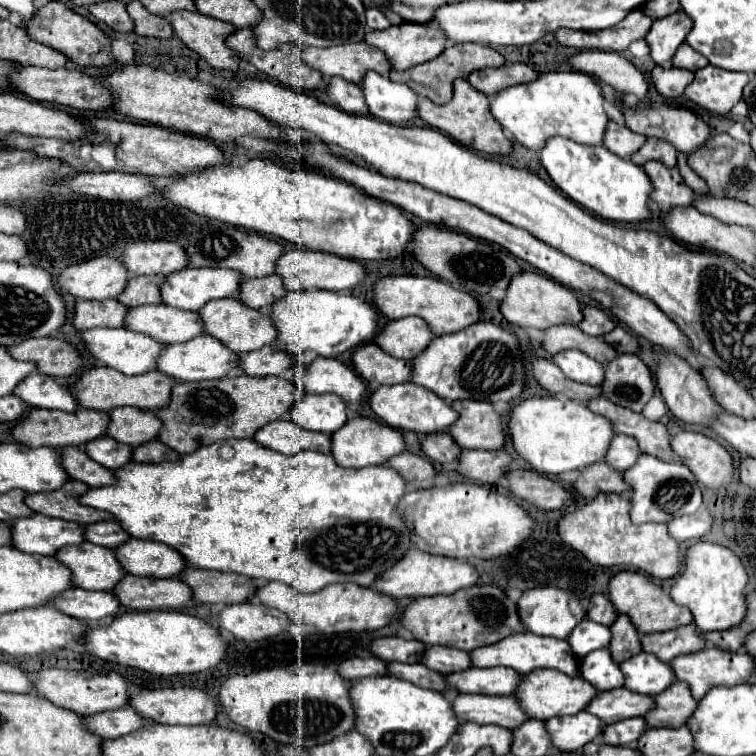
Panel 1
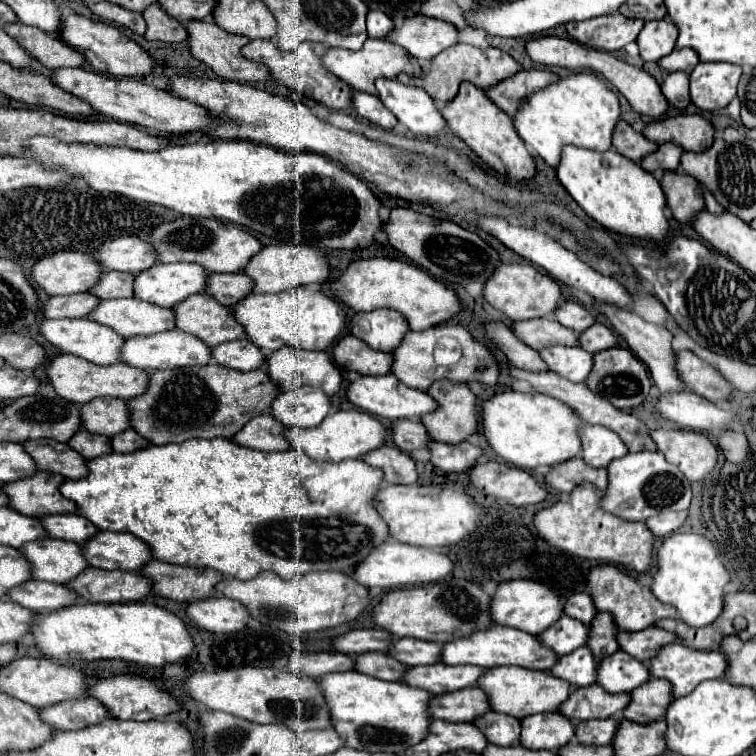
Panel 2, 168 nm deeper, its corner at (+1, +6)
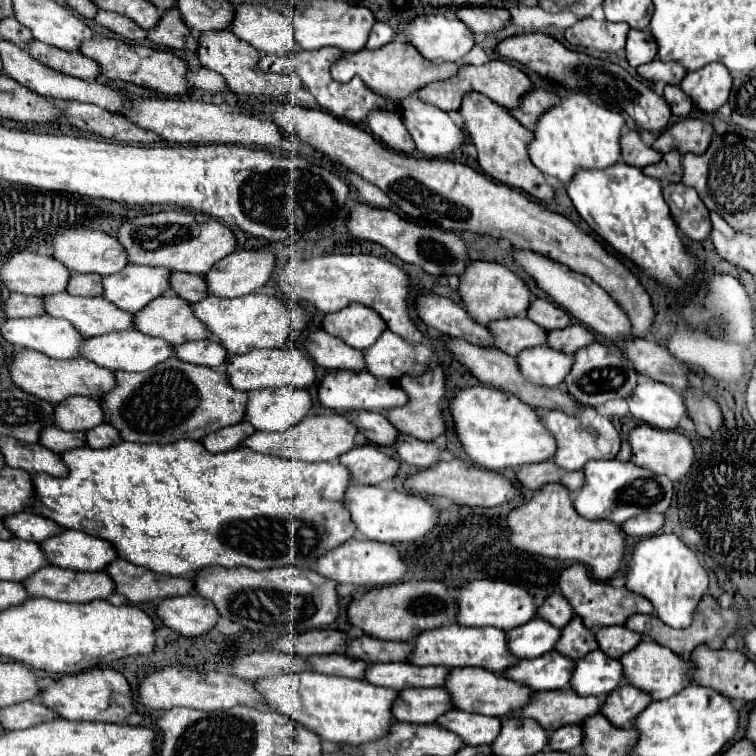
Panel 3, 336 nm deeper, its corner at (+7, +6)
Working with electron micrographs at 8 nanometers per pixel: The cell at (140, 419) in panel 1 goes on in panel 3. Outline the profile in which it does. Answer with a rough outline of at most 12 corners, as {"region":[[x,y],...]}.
{"region":[[68,397],[54,421],[64,431],[90,431],[104,423],[94,397]]}

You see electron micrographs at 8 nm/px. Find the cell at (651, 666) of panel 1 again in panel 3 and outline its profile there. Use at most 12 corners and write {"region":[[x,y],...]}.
{"region":[[592,651],[576,661],[570,687],[602,697],[624,679],[624,667]]}

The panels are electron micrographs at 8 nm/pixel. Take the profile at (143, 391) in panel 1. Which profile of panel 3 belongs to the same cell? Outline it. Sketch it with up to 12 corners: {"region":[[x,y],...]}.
{"region":[[16,353],[20,389],[50,403],[98,399],[116,387],[110,369]]}

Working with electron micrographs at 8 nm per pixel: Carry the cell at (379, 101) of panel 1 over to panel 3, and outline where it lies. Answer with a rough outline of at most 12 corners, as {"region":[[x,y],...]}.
{"region":[[400,99],[400,115],[416,149],[450,155],[464,131],[450,115]]}

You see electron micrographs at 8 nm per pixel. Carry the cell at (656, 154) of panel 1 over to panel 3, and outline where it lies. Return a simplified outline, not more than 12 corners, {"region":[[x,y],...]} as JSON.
{"region":[[664,153],[662,161],[642,169],[662,183],[682,179],[682,155]]}

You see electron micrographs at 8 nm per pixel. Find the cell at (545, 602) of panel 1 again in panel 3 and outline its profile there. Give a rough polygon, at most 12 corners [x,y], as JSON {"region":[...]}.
{"region":[[480,579],[458,595],[458,623],[514,629],[538,615],[512,583]]}

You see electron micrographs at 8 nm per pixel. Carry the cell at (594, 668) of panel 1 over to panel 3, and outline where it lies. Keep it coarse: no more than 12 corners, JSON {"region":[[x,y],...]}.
{"region":[[562,653],[520,659],[504,675],[534,691],[570,685],[574,661]]}

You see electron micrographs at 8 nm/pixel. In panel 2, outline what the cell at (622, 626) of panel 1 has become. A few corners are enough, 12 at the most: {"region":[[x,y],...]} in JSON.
{"region":[[596,613],[586,647],[594,659],[618,651],[616,625]]}

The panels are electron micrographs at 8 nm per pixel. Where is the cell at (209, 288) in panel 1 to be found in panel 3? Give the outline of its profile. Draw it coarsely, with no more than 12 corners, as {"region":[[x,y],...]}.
{"region":[[128,265],[104,277],[104,297],[138,313],[170,291],[172,269]]}

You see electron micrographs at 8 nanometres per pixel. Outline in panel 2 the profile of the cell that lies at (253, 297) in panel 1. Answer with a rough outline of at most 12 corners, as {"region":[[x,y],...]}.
{"region":[[208,273],[206,293],[230,307],[250,295],[242,273]]}

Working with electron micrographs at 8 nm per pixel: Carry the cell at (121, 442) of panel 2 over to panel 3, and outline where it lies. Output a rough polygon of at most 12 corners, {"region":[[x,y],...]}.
{"region":[[102,423],[86,433],[92,449],[114,447],[122,441],[114,425]]}

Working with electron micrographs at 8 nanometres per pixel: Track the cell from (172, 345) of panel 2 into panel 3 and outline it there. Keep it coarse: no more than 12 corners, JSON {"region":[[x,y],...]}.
{"region":[[138,329],[86,339],[82,357],[110,371],[152,369],[176,351]]}

